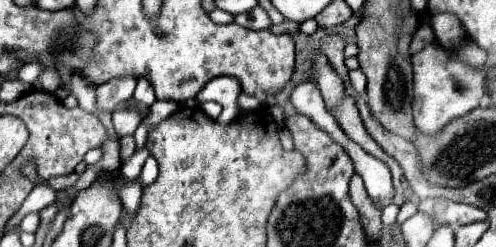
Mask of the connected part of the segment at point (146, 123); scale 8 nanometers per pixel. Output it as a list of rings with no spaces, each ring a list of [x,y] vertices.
[[[155,101],[150,107],[149,115],[142,120],[142,123],[133,134],[135,147],[137,147],[137,149],[145,147],[149,131],[155,127],[155,125],[158,125],[163,119],[166,119],[169,115],[175,113],[178,109],[179,104],[177,102]]]

